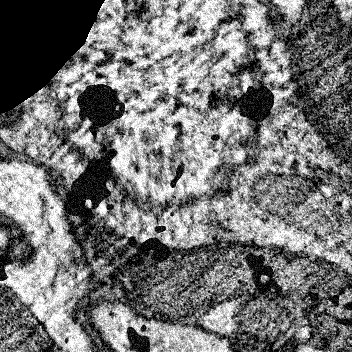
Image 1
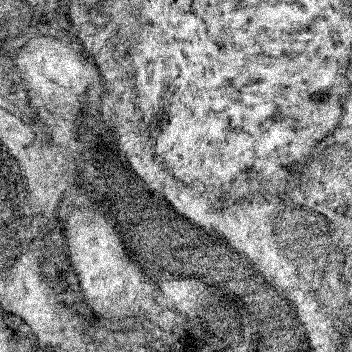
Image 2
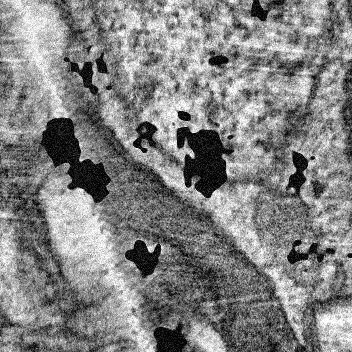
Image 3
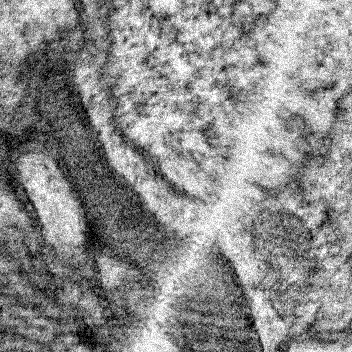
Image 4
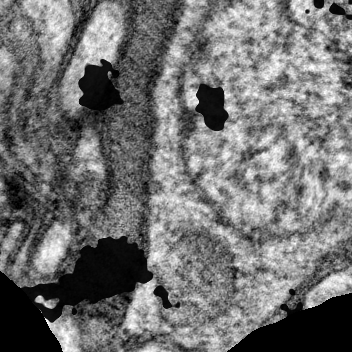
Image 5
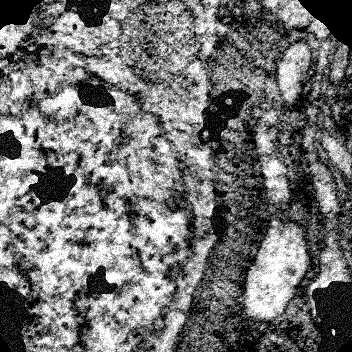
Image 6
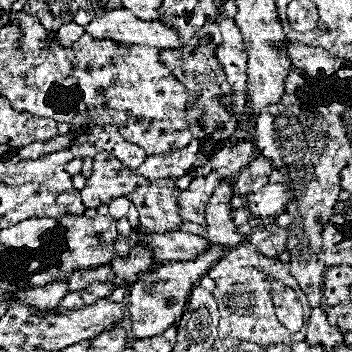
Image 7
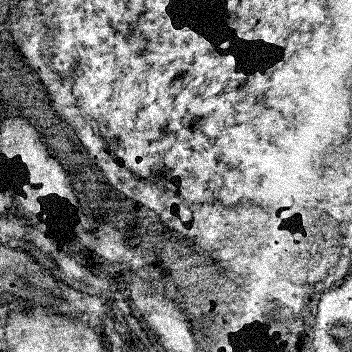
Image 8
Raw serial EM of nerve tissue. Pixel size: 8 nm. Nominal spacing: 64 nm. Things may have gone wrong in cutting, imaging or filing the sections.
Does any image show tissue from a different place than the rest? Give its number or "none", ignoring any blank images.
7

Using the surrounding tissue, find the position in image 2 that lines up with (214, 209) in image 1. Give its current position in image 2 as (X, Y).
(223, 201)

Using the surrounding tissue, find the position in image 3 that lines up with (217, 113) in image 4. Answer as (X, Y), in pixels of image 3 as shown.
(212, 84)

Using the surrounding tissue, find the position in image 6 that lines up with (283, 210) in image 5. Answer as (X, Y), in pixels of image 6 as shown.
(71, 116)

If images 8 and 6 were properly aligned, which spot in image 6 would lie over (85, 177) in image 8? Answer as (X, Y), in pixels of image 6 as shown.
(232, 256)

